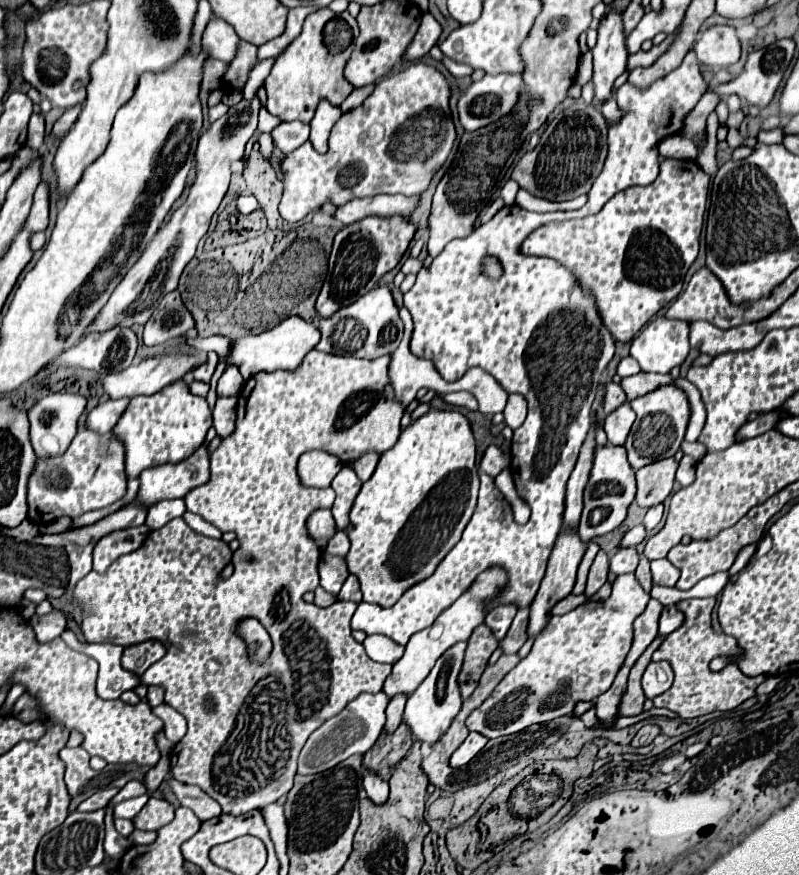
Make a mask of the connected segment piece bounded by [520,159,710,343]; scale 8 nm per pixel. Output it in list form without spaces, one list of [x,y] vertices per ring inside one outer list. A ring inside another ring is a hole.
[[[666,159],[652,185],[620,191],[598,215],[538,227],[522,241],[520,253],[564,263],[596,297],[614,339],[628,343],[652,315],[680,295],[686,271],[698,255],[708,185],[710,175],[694,161]]]

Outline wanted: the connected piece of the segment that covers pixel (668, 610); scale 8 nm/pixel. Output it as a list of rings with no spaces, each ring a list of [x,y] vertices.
[[[676,605],[664,607],[660,615],[660,635],[670,635],[672,631],[678,629],[680,623],[684,623],[684,613]]]

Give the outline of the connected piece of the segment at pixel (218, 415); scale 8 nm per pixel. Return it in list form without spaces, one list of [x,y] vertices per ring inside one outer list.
[[[232,395],[218,399],[214,405],[214,429],[222,439],[232,435],[236,429],[236,401],[238,397]]]

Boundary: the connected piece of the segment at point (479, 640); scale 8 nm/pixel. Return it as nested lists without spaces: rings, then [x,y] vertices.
[[[480,625],[478,629],[474,629],[474,633],[468,641],[462,673],[458,677],[462,699],[468,699],[472,695],[472,691],[476,689],[478,679],[480,679],[482,671],[486,669],[488,659],[496,647],[498,647],[498,639],[492,635],[492,631],[486,625]]]

